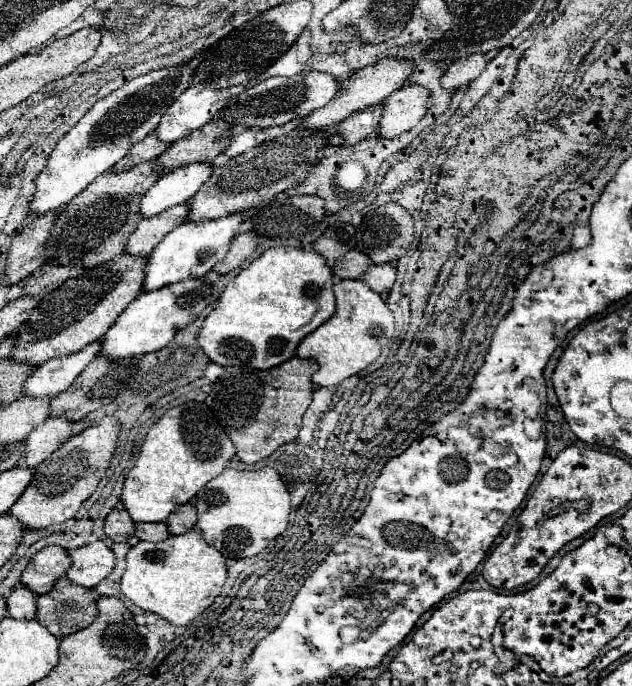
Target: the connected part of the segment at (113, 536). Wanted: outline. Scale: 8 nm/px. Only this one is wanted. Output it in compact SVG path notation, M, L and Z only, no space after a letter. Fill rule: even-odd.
M113 509L103 523L103 531L111 541L127 541L133 535L133 519L125 509Z

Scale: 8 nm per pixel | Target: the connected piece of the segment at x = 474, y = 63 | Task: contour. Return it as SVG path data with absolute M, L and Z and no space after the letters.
M473 55L473 59L459 59L457 63L451 63L441 77L441 87L445 91L457 91L465 85L469 85L475 77L479 77L487 65L487 55Z

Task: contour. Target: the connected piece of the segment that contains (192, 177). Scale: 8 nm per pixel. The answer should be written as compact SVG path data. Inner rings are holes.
M193 163L189 167L179 167L177 171L165 173L141 199L139 205L139 217L149 219L153 215L159 215L167 211L169 207L181 205L189 201L211 177L211 165L209 163Z

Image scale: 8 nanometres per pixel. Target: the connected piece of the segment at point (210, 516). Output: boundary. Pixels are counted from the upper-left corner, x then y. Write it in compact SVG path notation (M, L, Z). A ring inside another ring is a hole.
M261 467L259 471L225 469L195 495L195 509L199 513L197 527L201 529L205 541L227 559L243 559L261 553L269 541L285 531L289 521L289 491L273 467Z

